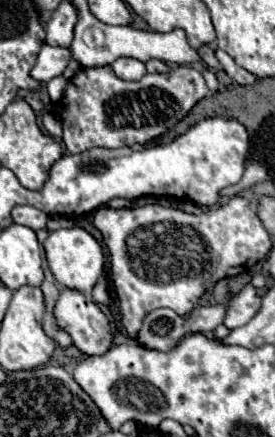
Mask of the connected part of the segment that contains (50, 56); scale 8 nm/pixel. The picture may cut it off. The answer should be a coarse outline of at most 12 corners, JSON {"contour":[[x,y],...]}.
{"contour":[[43,44],[31,70],[39,82],[61,76],[71,50]]}

